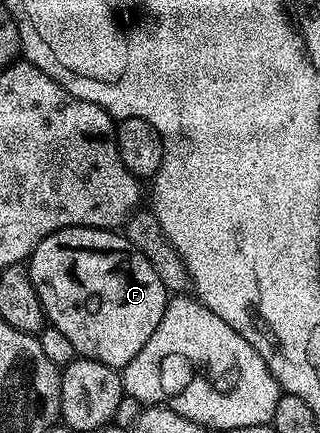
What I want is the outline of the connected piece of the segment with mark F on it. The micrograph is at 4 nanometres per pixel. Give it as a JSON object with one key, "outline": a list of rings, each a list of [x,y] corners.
{"outline":[[[64,228],[59,230],[55,234],[43,238],[43,242],[39,242],[39,246],[27,261],[27,271],[41,299],[46,321],[52,328],[59,330],[63,334],[63,338],[71,341],[71,346],[75,346],[78,357],[86,360],[98,360],[112,368],[125,369],[131,362],[131,358],[135,358],[135,354],[139,354],[139,350],[143,350],[143,346],[147,346],[147,338],[151,338],[151,334],[155,334],[155,326],[159,326],[159,318],[163,318],[163,310],[167,303],[167,293],[163,282],[159,282],[159,274],[155,274],[155,270],[151,270],[151,262],[147,262],[147,258],[143,258],[143,254],[139,254],[139,250],[135,250],[129,237],[120,231],[107,228]]]}

